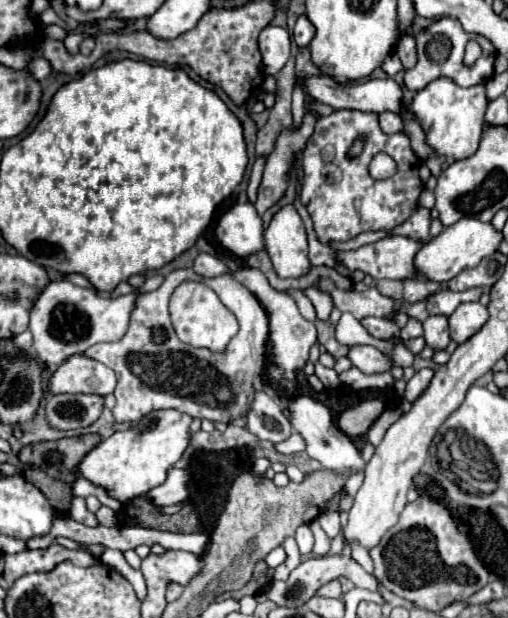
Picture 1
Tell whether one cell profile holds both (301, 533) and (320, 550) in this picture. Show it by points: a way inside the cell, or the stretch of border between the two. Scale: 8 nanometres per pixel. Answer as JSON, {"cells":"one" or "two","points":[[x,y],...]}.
{"cells":"two","points":[[309,524],[315,538],[312,556]]}

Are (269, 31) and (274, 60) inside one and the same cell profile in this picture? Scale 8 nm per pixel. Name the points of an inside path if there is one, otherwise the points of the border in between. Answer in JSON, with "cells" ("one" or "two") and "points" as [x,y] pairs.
{"cells":"one","points":[[274,46]]}

